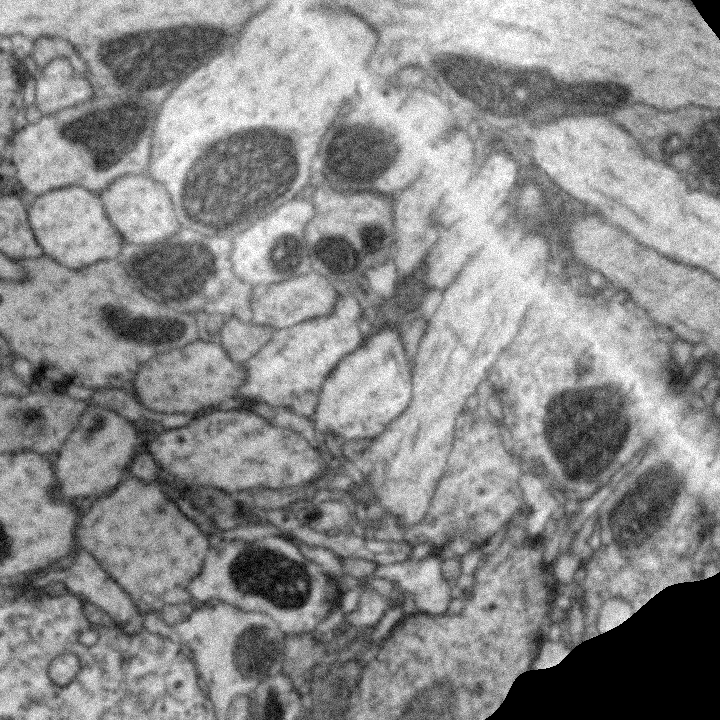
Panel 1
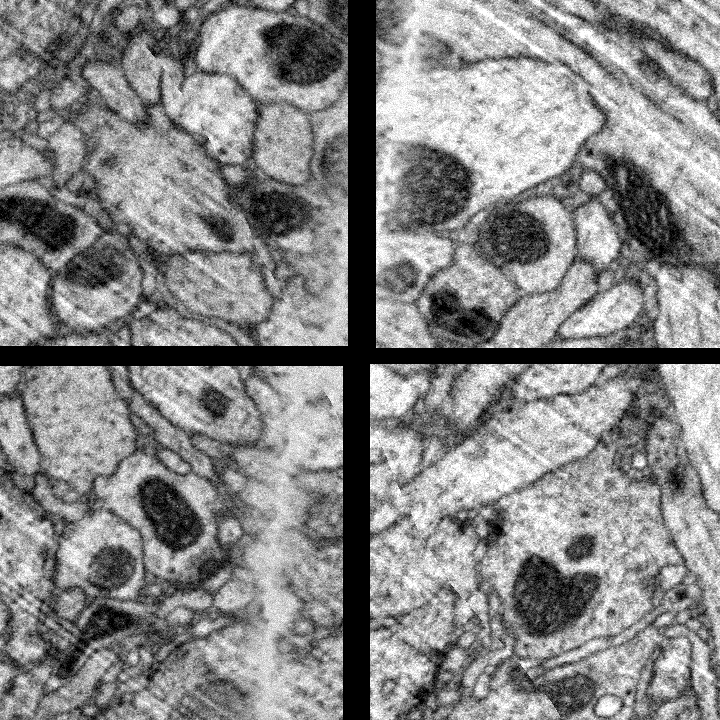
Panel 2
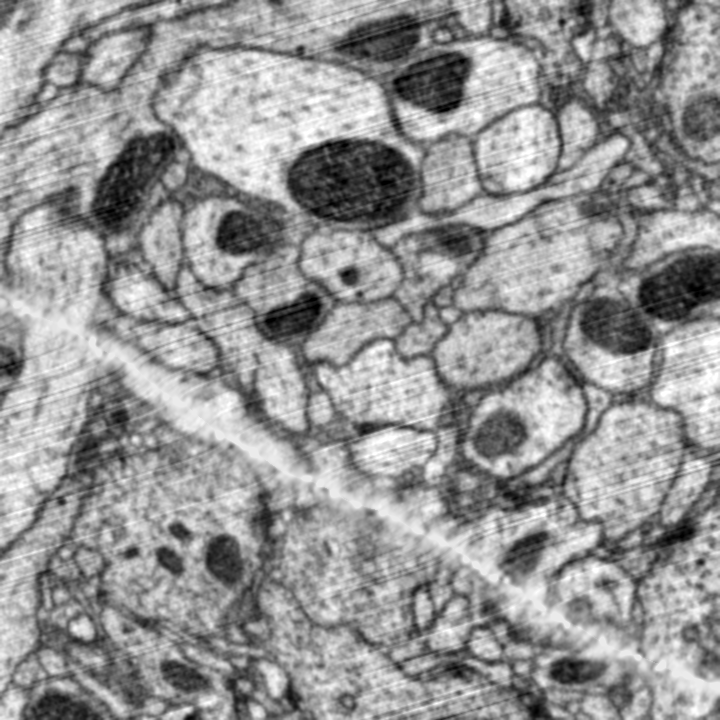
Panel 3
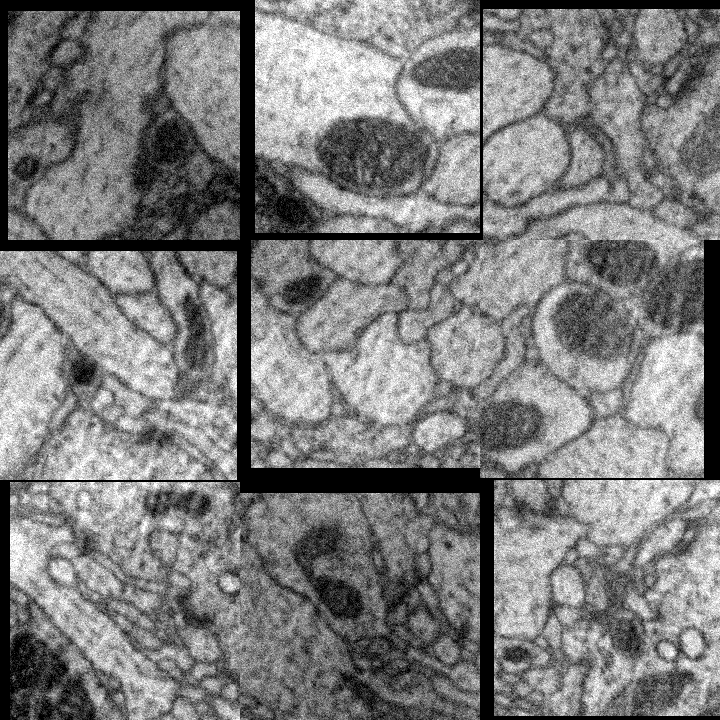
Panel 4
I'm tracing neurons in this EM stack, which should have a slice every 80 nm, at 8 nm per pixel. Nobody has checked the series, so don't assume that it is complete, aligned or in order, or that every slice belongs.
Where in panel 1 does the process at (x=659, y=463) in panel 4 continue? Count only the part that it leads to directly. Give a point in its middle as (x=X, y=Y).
(x=143, y=543)

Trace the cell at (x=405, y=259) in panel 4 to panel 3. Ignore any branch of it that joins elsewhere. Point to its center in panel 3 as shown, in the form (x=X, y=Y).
(x=430, y=262)

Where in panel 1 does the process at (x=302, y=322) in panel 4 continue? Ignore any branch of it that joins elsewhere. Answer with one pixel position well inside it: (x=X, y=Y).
(x=309, y=296)

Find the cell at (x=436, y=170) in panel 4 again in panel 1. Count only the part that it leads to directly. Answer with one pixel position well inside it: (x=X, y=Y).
(x=140, y=211)

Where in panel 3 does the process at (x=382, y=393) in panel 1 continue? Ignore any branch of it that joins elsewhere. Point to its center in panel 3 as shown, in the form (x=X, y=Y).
(x=387, y=451)

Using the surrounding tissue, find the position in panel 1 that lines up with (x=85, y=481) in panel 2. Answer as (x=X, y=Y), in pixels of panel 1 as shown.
(x=187, y=599)

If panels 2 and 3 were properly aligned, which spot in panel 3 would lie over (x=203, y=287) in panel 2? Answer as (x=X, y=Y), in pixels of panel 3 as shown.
(x=509, y=341)

